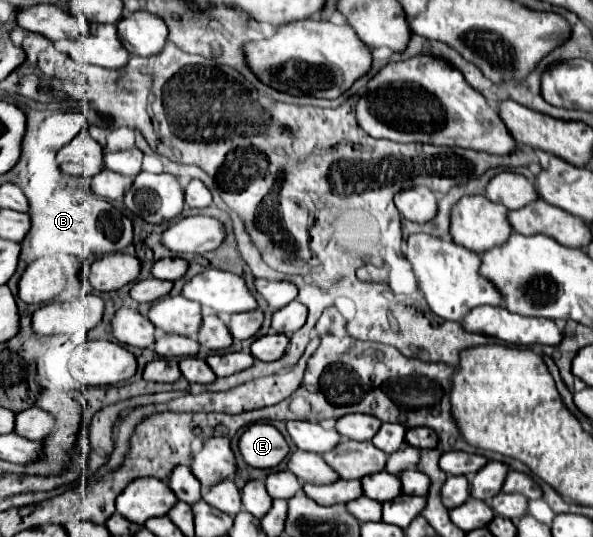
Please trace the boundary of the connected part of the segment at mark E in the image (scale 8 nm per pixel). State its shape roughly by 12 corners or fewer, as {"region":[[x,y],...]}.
{"region":[[253,423],[239,437],[249,467],[271,469],[289,445],[273,425]]}

